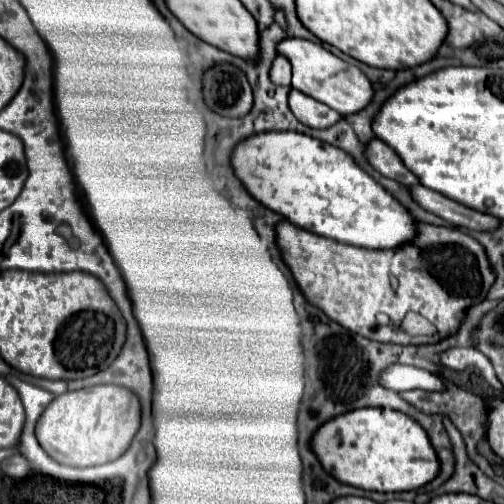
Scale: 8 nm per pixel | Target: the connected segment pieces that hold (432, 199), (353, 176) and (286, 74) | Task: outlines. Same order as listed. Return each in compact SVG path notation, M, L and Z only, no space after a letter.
M420 184L410 186L410 192L422 208L434 212L436 216L444 218L446 222L450 222L458 228L478 230L478 232L490 230L492 232L492 228L498 228L500 222L502 222L500 218L496 218L492 214L484 214L484 212L478 212L474 208L468 208L468 206L464 206L460 202L454 202L454 200L446 198L444 194L434 192L434 190L430 190L426 186L420 186Z
M296 132L250 136L234 148L232 166L260 204L308 232L370 250L398 248L416 236L416 218L384 186L366 174L348 152L312 136Z
M278 56L272 64L272 70L270 70L270 78L274 84L280 84L280 86L290 86L290 78L292 78L292 66L290 62L286 60L286 56Z

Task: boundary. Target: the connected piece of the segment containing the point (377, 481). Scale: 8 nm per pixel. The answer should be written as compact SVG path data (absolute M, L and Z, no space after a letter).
M360 408L326 422L312 438L312 448L336 480L374 492L408 492L438 476L438 456L426 430L392 408Z

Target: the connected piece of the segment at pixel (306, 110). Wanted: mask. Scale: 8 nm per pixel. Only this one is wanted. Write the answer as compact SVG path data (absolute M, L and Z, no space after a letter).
M298 90L290 92L290 110L302 124L306 124L310 128L330 128L344 118L340 112L328 108L326 104L322 104Z

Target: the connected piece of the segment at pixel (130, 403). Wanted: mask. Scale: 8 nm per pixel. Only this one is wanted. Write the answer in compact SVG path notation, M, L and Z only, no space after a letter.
M114 384L88 386L56 396L36 424L42 448L60 464L98 466L120 458L140 428L140 400L132 390Z

